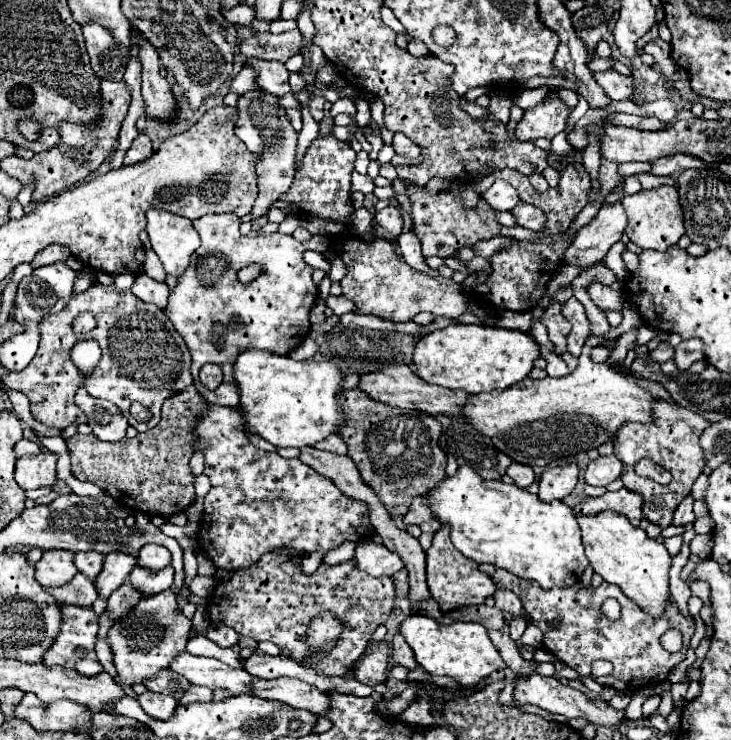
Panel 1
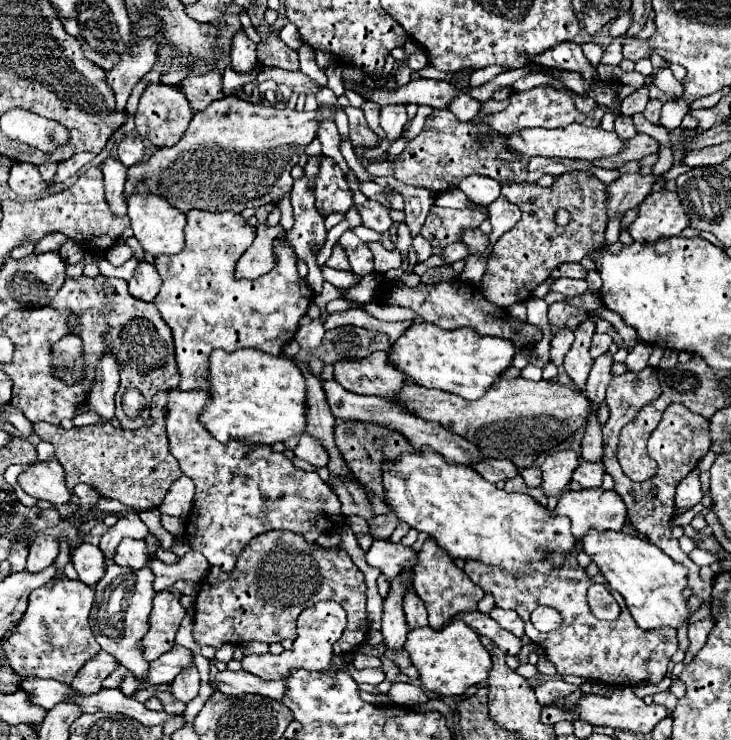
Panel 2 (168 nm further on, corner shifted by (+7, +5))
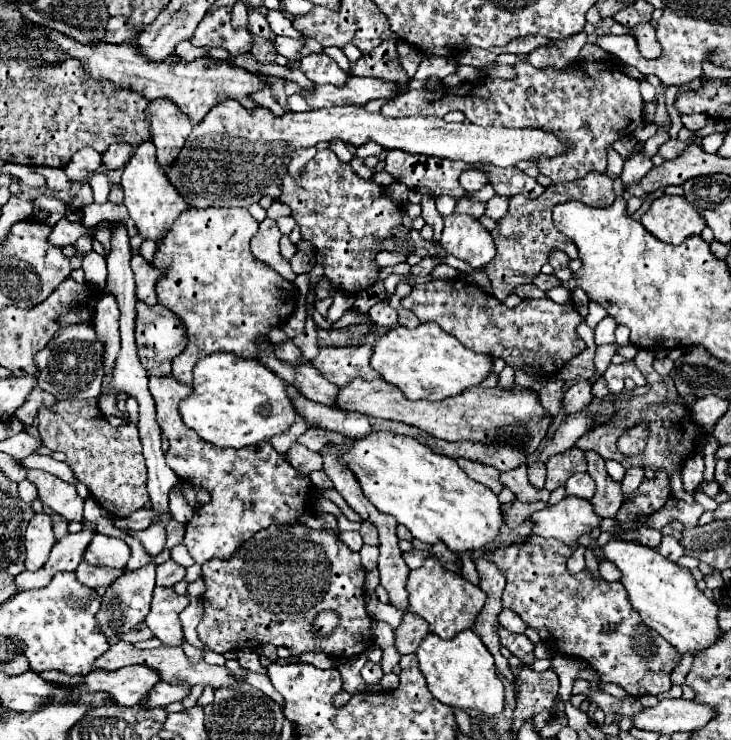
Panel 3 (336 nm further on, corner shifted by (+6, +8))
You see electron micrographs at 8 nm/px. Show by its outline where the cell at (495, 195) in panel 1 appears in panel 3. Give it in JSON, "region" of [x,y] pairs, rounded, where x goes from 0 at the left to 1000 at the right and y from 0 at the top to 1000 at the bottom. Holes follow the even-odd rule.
{"region":[[[655,222],[642,224],[642,230],[636,230],[636,232],[628,238],[628,249],[631,249],[639,259],[658,257],[666,246],[669,246],[669,241],[666,241],[666,235],[661,232],[661,227],[658,227]]]}

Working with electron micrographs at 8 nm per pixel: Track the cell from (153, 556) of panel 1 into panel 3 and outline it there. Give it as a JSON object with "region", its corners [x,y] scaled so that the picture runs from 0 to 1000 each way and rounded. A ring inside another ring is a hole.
{"region":[[[130,722],[116,743],[116,759],[124,765],[149,765],[149,768],[171,768],[176,757],[176,738],[163,730],[144,722]]]}

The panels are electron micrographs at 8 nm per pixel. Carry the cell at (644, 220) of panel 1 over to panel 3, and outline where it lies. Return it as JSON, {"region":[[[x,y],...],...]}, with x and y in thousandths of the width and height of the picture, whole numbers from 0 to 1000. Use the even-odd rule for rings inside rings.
{"region":[[[904,265],[877,292],[877,303],[899,324],[912,330],[932,330],[948,316],[956,319],[967,300],[934,265]]]}

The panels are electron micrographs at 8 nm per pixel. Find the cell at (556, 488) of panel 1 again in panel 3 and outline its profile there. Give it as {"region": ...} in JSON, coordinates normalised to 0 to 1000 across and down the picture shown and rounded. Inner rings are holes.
{"region":[[[781,605],[773,614],[762,614],[762,616],[751,619],[746,662],[756,665],[759,659],[770,657],[778,649],[778,643],[784,643],[789,638],[803,638],[803,622],[795,608]]]}

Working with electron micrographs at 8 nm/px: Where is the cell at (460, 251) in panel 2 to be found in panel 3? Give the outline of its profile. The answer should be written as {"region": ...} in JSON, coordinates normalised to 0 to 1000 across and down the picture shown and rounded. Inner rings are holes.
{"region":[[[584,346],[584,349],[579,349],[570,359],[565,359],[565,362],[562,362],[560,373],[584,373],[584,370],[598,359],[598,357],[601,357],[598,351],[592,351],[592,349],[587,349],[587,346]]]}

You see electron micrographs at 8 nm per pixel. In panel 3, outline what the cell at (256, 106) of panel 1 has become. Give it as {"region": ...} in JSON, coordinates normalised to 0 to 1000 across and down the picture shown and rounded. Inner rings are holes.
{"region":[[[365,295],[354,303],[354,311],[352,316],[343,322],[343,341],[352,351],[363,354],[365,359],[371,359],[379,370],[384,370],[390,378],[401,381],[406,376],[406,370],[398,365],[395,354],[384,349],[382,343],[382,322],[384,322],[384,314],[379,308],[379,303]]]}

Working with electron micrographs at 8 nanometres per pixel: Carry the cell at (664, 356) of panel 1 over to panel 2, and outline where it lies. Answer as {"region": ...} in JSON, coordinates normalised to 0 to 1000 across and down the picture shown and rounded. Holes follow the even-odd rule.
{"region":[[[876,464],[876,466],[870,466],[870,469],[862,474],[859,485],[856,485],[859,499],[862,499],[862,501],[878,501],[878,499],[886,493],[886,482],[889,482],[889,477],[892,477],[892,469],[889,469],[886,464]]]}

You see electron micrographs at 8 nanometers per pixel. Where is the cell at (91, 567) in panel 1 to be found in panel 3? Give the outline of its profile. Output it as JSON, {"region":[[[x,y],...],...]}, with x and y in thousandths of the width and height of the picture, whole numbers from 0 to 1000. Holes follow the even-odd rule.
{"region":[[[111,759],[103,770],[103,778],[111,789],[122,792],[122,795],[144,795],[149,792],[149,786],[155,786],[155,781],[160,781],[163,776],[168,776],[171,770],[157,770],[157,768],[135,768],[135,765],[124,765],[119,759]]]}

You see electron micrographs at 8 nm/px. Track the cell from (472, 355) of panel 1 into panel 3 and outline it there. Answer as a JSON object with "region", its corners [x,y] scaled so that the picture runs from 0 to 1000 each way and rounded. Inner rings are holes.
{"region":[[[587,435],[570,443],[543,441],[529,446],[513,465],[508,495],[560,541],[606,541],[631,532],[642,522],[658,519],[672,505],[672,481],[636,470],[622,454],[614,454],[598,438]]]}

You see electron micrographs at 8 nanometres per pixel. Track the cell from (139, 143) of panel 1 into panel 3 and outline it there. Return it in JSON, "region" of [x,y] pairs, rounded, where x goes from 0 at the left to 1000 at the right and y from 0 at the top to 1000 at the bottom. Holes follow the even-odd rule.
{"region":[[[152,195],[141,208],[138,208],[138,219],[149,227],[149,230],[163,230],[168,227],[176,214],[182,208],[182,200],[176,195]]]}

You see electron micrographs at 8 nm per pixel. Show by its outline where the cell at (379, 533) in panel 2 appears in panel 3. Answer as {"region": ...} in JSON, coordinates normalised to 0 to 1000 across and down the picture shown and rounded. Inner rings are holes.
{"region":[[[494,705],[494,716],[491,716],[491,722],[494,722],[494,727],[497,727],[499,735],[505,735],[505,738],[516,738],[516,714],[513,714],[510,708],[505,708],[505,705]]]}

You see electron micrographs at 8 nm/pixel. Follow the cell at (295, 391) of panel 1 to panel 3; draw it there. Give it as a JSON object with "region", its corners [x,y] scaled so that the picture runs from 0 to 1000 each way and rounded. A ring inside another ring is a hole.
{"region":[[[291,476],[264,497],[264,532],[245,543],[253,576],[297,605],[335,605],[390,584],[406,565],[390,530],[393,519],[352,486]]]}

